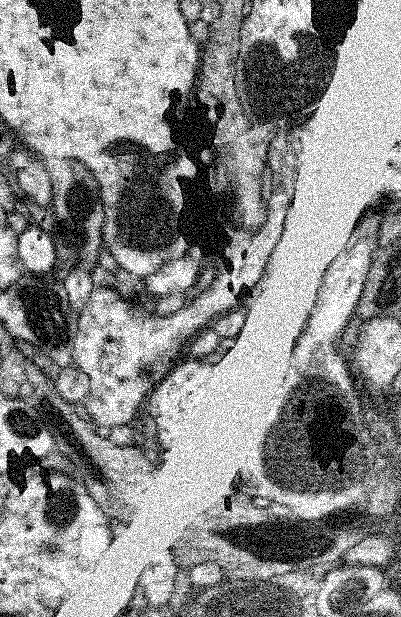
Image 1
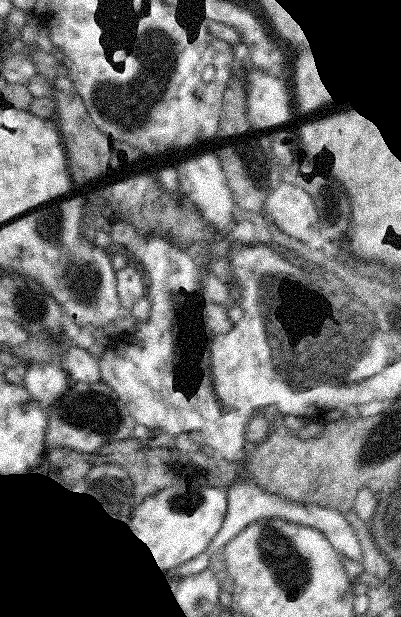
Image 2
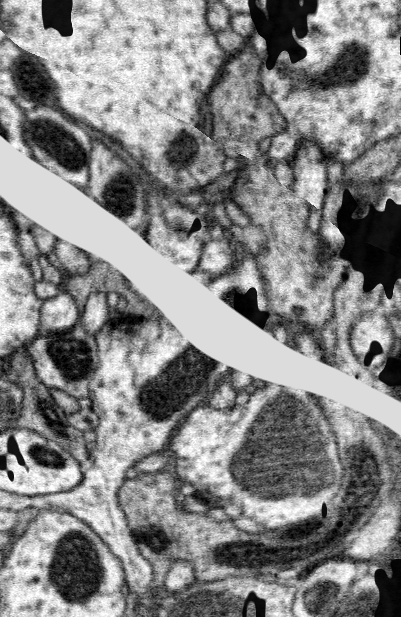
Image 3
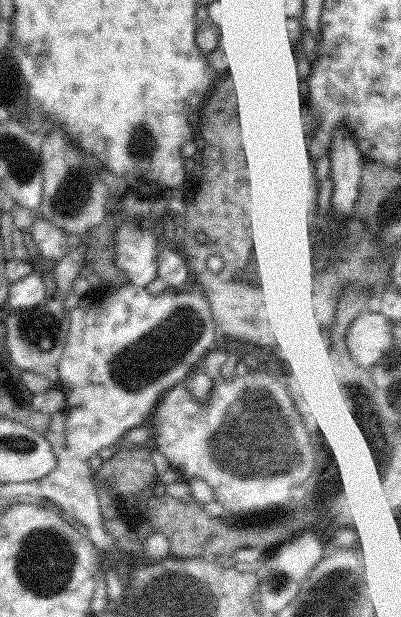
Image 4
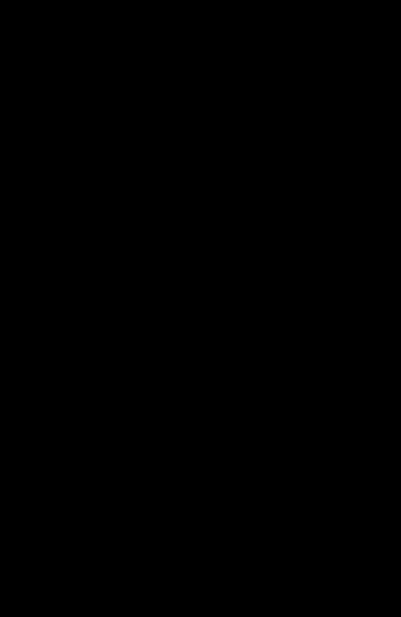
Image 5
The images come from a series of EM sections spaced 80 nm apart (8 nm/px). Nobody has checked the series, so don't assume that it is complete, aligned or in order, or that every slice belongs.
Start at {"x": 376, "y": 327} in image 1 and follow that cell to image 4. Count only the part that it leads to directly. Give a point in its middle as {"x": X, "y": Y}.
{"x": 370, "y": 339}

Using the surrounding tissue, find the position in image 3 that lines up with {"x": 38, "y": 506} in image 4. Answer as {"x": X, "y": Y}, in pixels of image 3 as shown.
{"x": 68, "y": 517}

